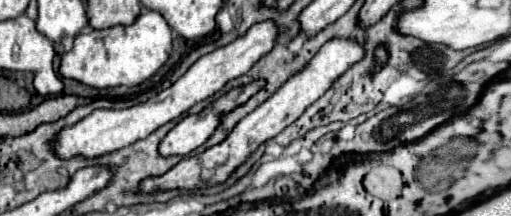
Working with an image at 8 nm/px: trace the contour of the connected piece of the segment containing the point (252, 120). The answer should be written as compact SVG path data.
M332 38L332 40L328 40L318 50L318 54L306 64L306 68L302 68L300 72L290 76L264 104L260 104L254 112L250 112L246 118L242 118L222 144L212 146L212 148L208 148L206 152L202 152L198 156L182 158L180 164L176 164L164 176L146 178L140 184L142 190L144 192L172 190L172 188L186 188L188 190L188 188L206 188L206 186L214 186L214 184L224 182L234 172L234 168L238 168L260 144L264 144L266 140L274 138L288 124L298 120L298 116L312 102L316 102L350 66L360 62L364 58L364 54L366 54L366 50L364 50L364 46L358 40L352 40L352 38Z

